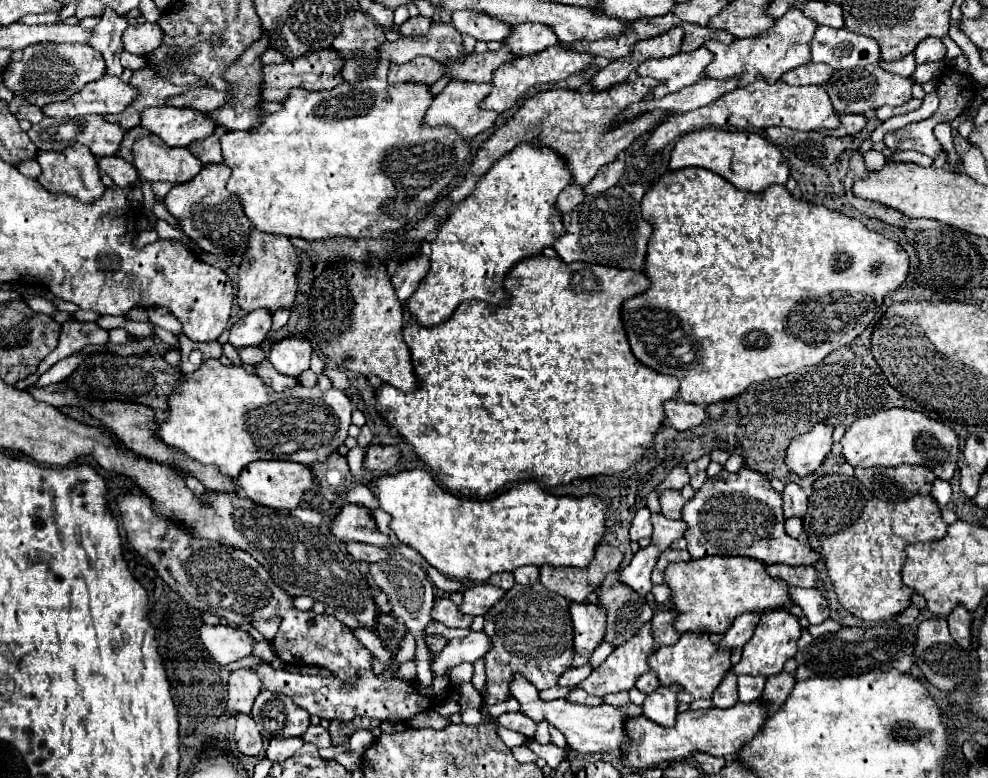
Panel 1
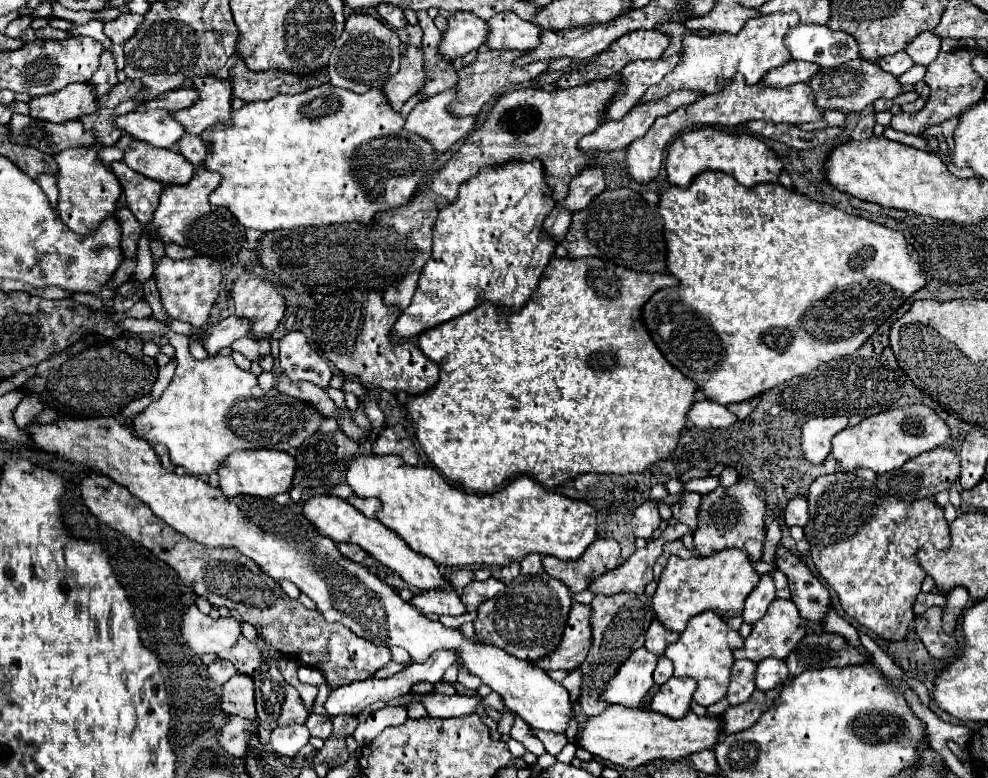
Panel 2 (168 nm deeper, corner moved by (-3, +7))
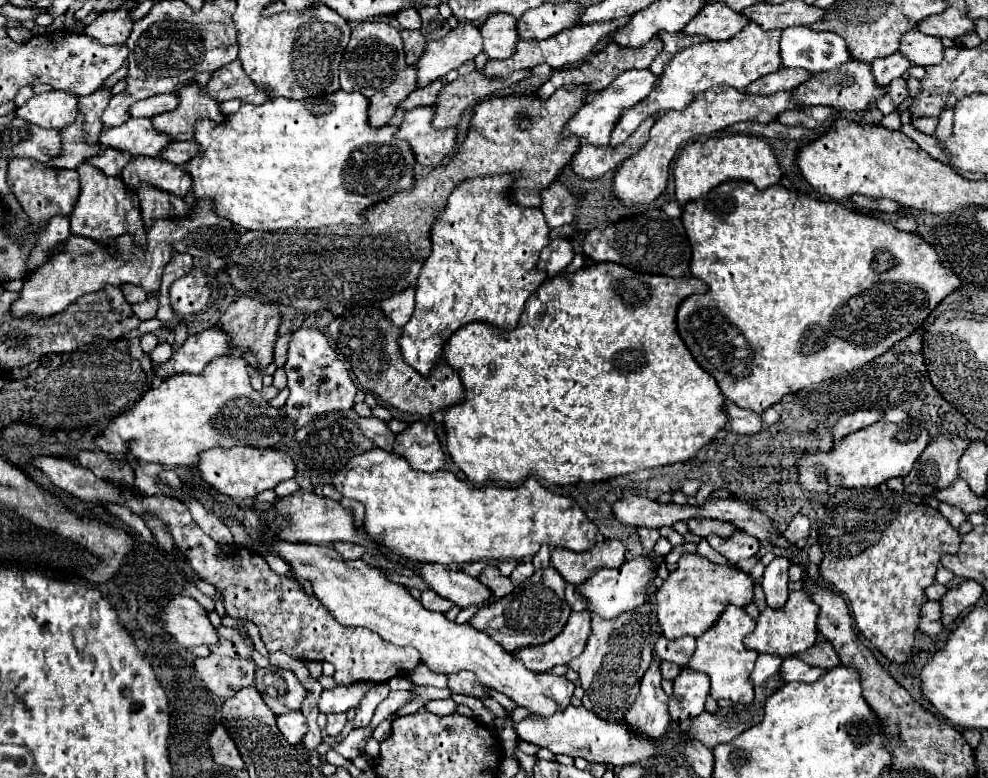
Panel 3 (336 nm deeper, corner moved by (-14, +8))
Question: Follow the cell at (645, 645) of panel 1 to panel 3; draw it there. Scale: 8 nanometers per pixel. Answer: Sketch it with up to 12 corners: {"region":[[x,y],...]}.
{"region":[[652,660],[626,722],[658,738],[670,724],[660,662]]}

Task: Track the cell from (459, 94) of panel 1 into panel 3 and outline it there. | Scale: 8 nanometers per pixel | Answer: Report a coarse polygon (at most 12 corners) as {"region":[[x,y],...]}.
{"region":[[434,106],[406,112],[398,138],[418,164],[440,166],[458,128],[434,128]]}

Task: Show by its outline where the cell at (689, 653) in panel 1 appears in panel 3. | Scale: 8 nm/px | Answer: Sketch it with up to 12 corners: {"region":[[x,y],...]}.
{"region":[[730,604],[696,638],[688,668],[710,676],[710,696],[750,704],[756,624]]}

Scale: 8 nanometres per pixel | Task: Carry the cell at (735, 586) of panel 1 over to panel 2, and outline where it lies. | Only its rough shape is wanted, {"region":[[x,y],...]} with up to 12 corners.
{"region":[[747,553],[671,555],[655,617],[683,633],[703,611],[741,615],[757,583]]}

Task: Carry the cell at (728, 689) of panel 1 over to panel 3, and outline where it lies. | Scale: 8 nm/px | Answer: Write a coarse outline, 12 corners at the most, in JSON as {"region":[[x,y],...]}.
{"region":[[760,654],[750,674],[754,688],[778,672],[782,658]]}

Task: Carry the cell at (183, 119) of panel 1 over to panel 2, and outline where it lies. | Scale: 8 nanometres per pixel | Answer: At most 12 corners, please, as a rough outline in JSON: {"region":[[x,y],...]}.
{"region":[[169,111],[119,115],[115,127],[169,149],[183,137]]}

